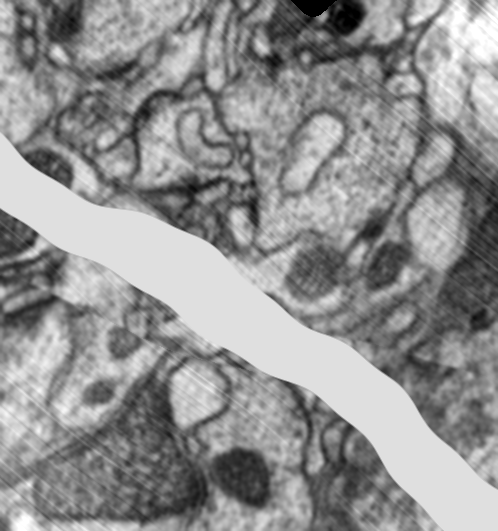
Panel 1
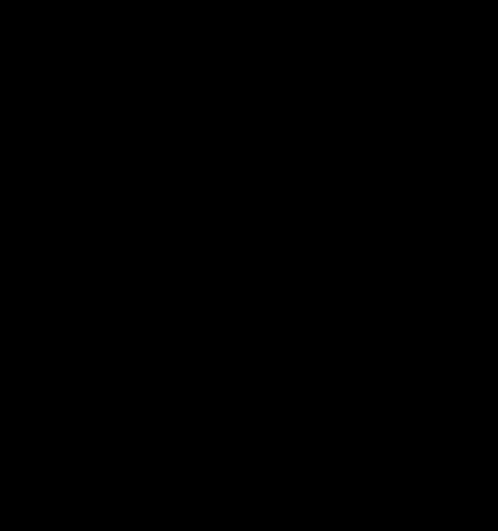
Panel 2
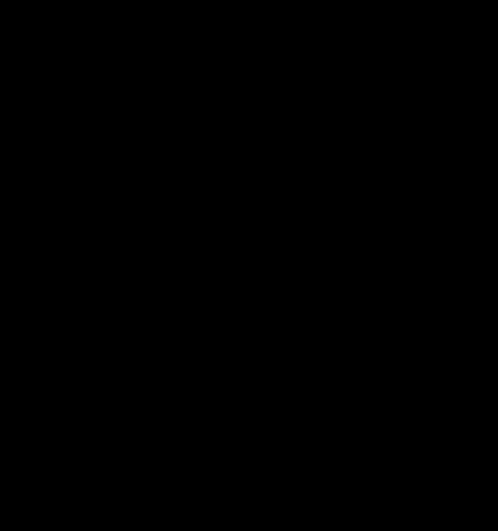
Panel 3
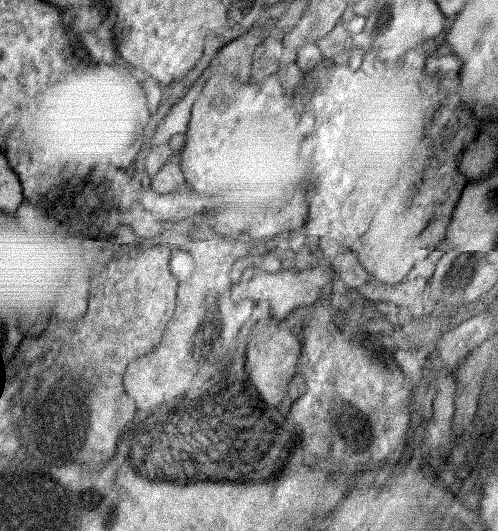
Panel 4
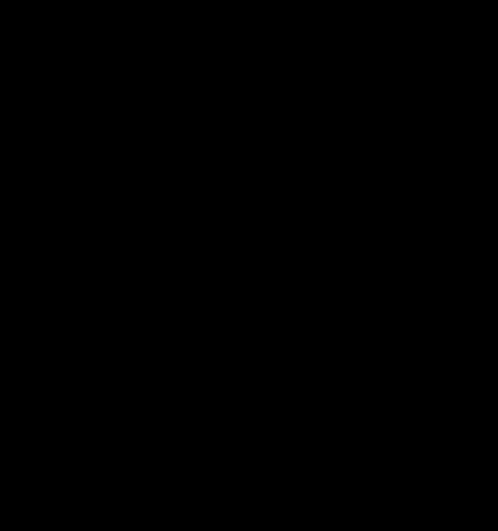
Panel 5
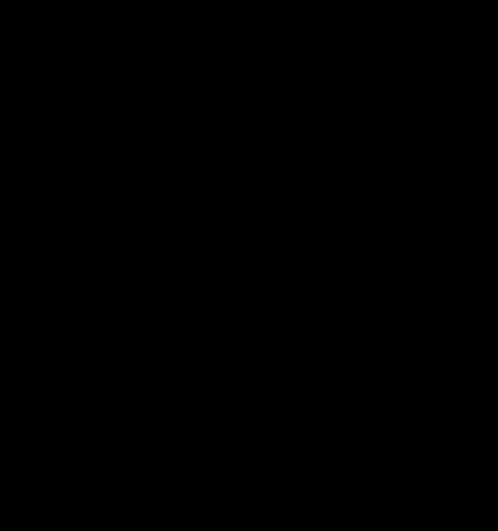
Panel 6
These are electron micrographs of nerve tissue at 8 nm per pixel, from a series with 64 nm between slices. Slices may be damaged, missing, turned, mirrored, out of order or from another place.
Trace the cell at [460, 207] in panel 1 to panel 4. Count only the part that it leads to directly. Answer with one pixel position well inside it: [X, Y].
[484, 231]

